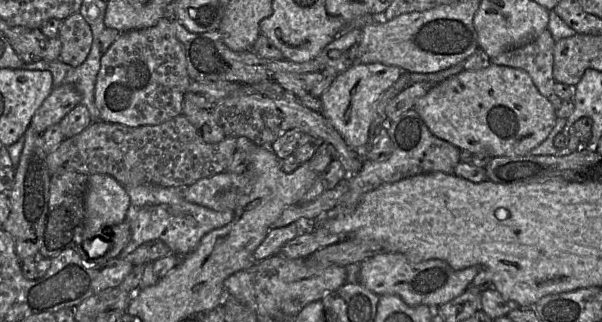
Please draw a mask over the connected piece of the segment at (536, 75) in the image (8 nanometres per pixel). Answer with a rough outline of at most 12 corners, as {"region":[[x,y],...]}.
{"region":[[546,28],[532,42],[491,59],[527,72],[557,111],[555,40]]}

